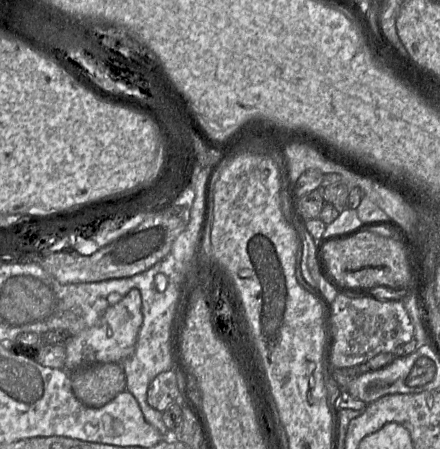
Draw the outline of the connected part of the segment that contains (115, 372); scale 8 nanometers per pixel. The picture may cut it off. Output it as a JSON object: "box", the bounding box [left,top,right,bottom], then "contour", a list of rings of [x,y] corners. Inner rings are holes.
{"box":[69,363,126,408],"contour":[[[98,363],[69,374],[75,397],[91,408],[103,407],[126,390],[120,363]]]}

